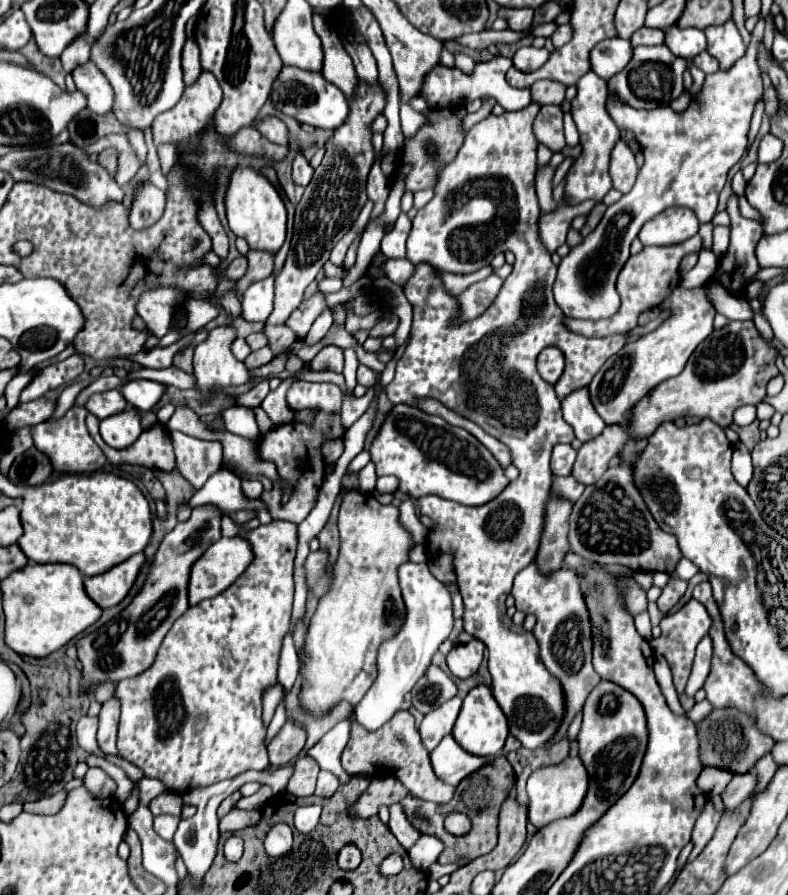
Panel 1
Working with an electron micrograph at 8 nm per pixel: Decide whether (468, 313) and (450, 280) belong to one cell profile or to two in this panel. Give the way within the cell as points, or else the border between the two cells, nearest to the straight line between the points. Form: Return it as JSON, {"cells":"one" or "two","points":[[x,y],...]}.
{"cells":"two","points":[[458,297],[473,283],[487,279],[489,275],[494,274]]}

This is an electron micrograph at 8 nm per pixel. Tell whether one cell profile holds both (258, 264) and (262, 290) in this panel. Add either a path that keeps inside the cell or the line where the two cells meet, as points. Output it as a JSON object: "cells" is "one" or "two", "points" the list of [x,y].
{"cells":"two","points":[[243,295],[243,293],[253,283],[256,283],[261,279],[265,279],[266,276],[274,274]]}

